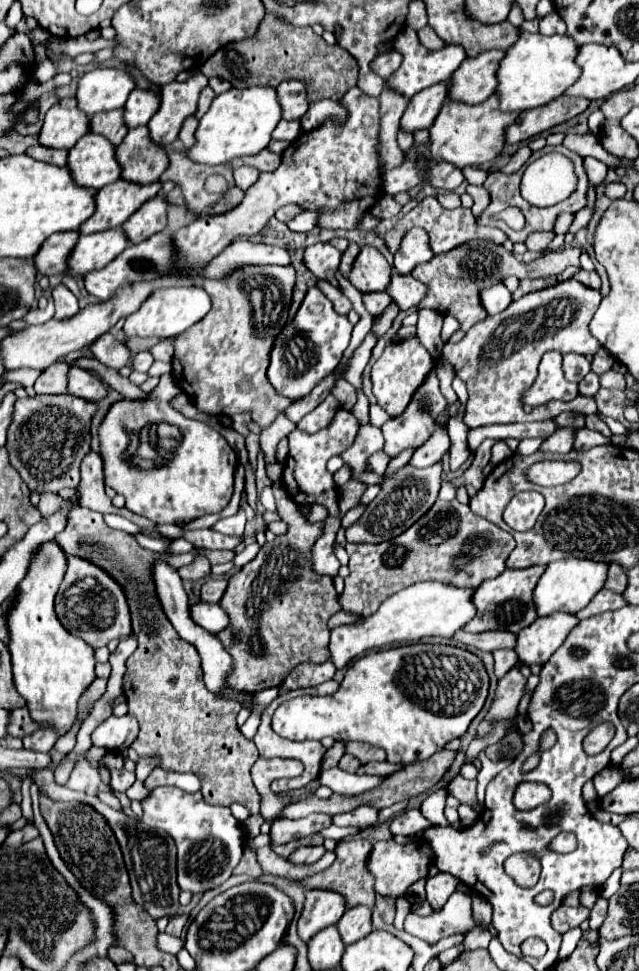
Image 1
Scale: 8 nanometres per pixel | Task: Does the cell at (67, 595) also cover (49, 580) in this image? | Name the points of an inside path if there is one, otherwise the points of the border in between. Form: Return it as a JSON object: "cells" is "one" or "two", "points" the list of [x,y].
{"cells":"two","points":[[66,556],[66,570],[64,570],[64,577],[60,582],[59,590],[54,600],[55,615],[69,633],[91,645]]}

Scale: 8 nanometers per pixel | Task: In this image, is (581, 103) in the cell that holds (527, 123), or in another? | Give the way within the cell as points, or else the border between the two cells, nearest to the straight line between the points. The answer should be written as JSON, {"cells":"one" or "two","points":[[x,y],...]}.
{"cells":"one","points":[[554,112]]}

